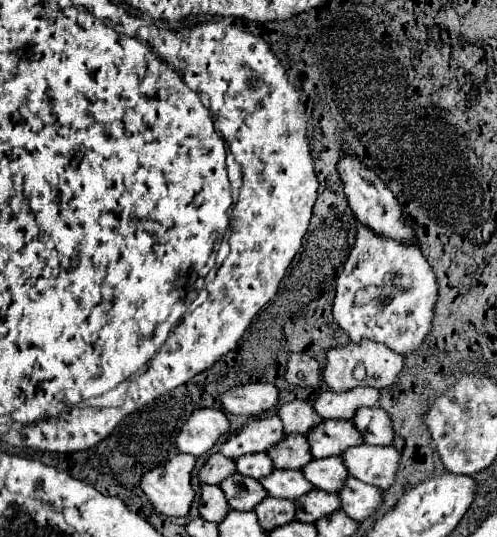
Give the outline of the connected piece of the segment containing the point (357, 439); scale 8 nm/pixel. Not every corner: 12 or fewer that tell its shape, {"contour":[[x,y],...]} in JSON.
{"contour":[[323,421],[307,439],[315,459],[363,443],[351,421]]}

